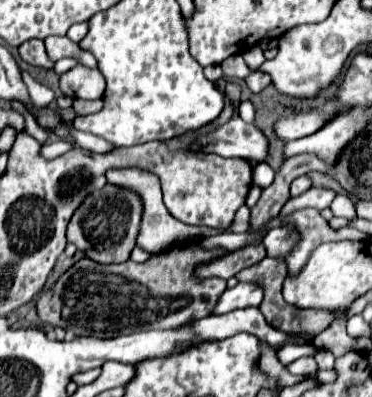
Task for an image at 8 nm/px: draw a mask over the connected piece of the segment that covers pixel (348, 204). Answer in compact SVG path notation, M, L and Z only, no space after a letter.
M336 195L331 204L331 211L334 216L347 217L347 219L353 219L353 215L355 215L355 207L346 195Z

